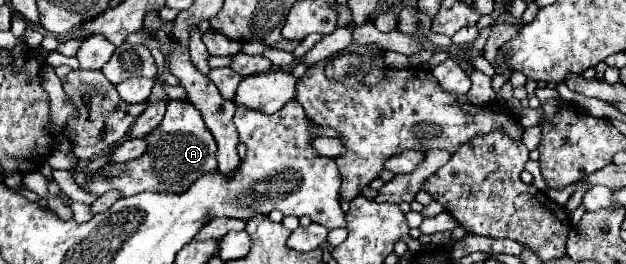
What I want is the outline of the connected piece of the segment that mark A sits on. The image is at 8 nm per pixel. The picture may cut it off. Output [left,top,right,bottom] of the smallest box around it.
[82,101,216,197]

